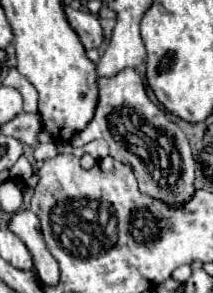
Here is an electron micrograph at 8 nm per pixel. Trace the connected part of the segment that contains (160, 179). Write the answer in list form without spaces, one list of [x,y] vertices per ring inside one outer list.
[[[125,68],[113,78],[99,80],[99,106],[95,118],[83,132],[77,132],[71,138],[71,144],[73,148],[81,148],[95,138],[105,138],[109,142],[111,156],[133,168],[141,192],[171,206],[189,200],[195,192],[195,160],[189,140],[183,130],[149,100],[143,78],[133,68]]]

